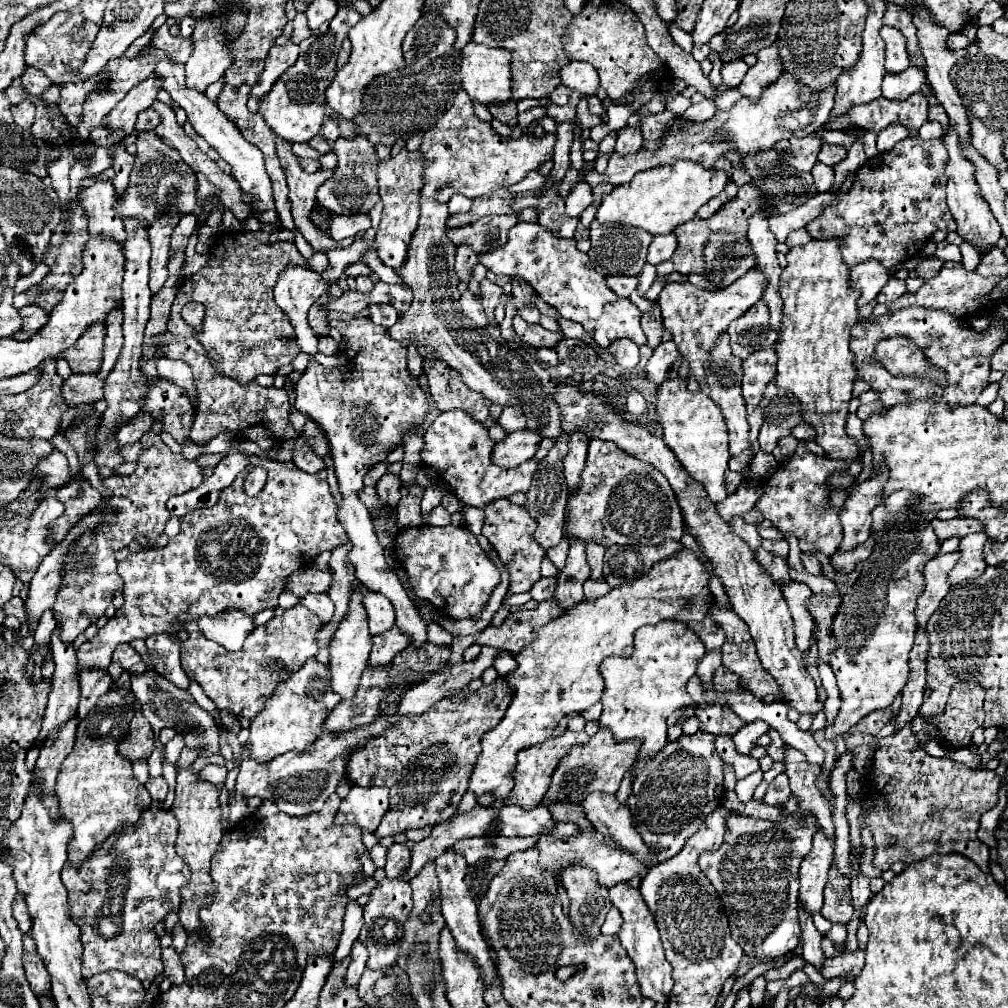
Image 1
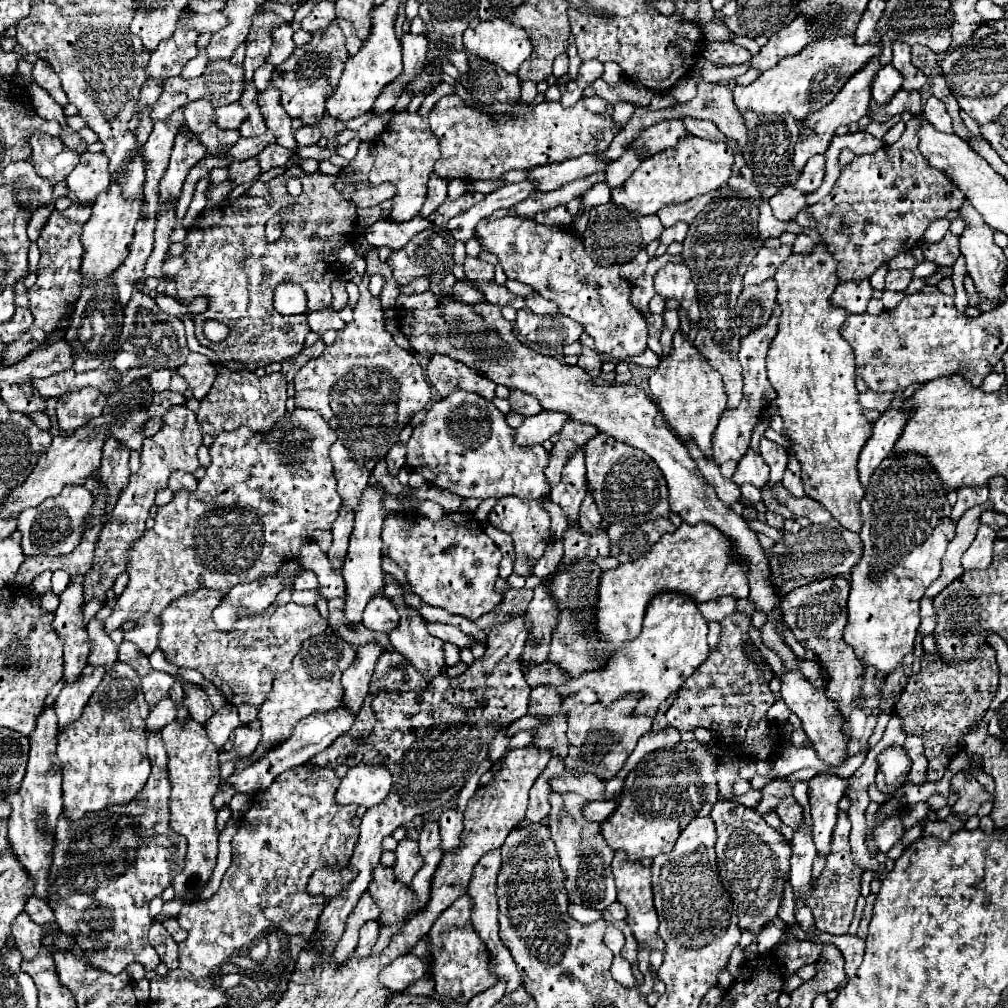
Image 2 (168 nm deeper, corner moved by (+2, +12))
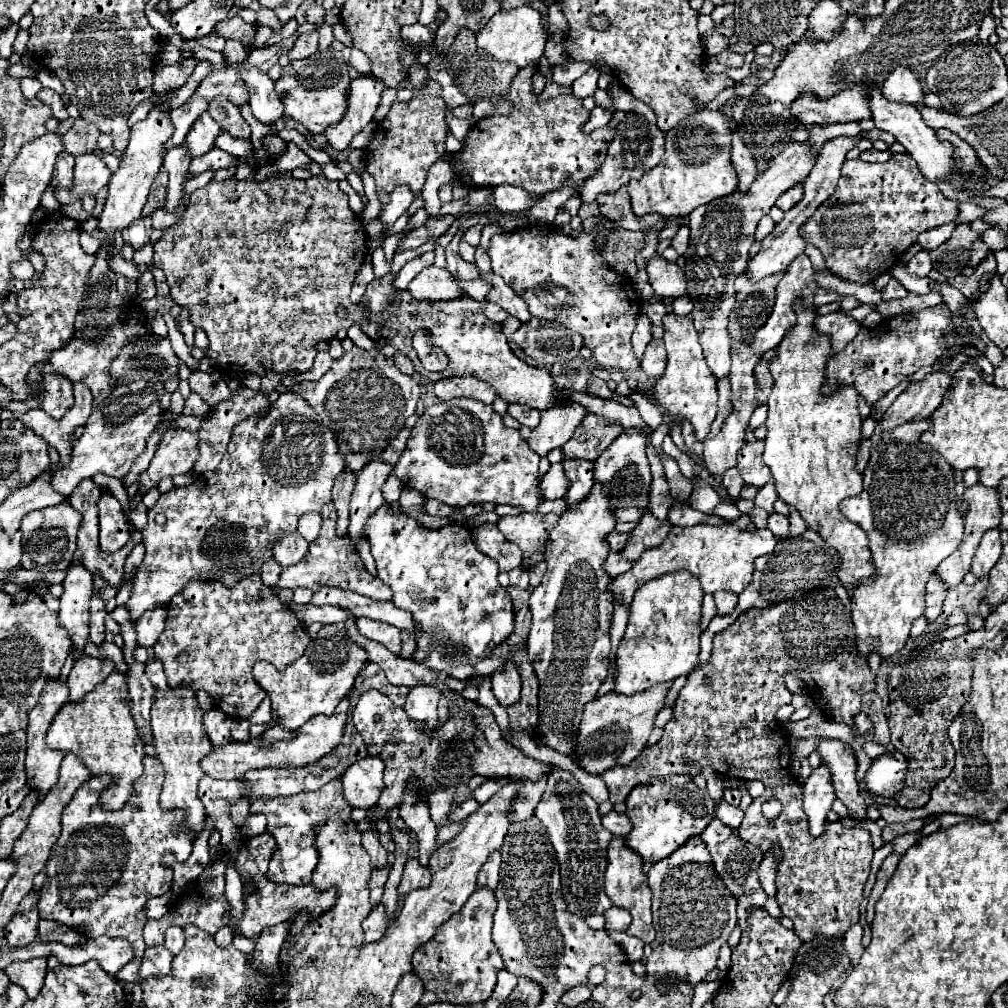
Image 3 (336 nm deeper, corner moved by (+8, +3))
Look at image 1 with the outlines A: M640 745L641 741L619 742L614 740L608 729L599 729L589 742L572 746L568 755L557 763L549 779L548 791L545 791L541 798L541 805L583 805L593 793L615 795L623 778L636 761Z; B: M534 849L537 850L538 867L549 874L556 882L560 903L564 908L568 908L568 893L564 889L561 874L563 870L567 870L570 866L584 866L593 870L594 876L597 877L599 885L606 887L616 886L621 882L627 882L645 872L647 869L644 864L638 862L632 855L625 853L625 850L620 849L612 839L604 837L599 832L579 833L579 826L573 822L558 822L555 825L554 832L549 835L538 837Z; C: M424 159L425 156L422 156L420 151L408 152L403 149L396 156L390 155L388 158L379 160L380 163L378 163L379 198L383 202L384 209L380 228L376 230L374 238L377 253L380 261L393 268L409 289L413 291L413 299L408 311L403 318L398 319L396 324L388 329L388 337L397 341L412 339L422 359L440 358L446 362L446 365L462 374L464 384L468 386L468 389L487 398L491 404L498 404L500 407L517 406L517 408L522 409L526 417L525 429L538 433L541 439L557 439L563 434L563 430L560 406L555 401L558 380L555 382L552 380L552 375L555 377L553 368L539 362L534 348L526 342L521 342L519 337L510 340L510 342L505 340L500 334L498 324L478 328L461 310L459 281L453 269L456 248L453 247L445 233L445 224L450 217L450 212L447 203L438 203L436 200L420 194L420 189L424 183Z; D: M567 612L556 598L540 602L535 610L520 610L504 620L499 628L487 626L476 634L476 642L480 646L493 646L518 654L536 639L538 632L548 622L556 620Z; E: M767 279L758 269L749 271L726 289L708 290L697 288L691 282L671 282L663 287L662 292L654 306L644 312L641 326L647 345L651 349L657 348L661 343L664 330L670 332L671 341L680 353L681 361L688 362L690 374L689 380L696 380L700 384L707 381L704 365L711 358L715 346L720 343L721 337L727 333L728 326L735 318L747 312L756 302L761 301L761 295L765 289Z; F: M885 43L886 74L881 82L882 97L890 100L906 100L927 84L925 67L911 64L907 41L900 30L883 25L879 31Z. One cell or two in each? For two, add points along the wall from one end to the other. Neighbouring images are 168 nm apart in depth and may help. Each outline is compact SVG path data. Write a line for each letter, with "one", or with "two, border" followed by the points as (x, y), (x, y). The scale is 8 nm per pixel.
A: one
B: two, border (579, 833), (562, 838), (551, 834)
C: two, border (420, 194), (419, 216), (407, 247), (407, 257), (395, 270)
D: one
E: two, border (657, 301), (662, 326), (665, 329)
F: two, border (911, 64), (895, 73), (886, 73)

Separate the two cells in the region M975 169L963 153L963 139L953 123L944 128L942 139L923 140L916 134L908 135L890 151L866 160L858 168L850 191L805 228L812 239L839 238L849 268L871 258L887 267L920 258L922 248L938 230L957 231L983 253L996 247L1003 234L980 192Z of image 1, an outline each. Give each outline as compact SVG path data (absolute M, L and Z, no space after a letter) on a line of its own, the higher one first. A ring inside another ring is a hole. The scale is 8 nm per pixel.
M949 123L944 128L942 142L947 150L948 159L945 161L944 173L946 181L947 206L952 212L952 217L956 220L957 234L963 236L964 241L973 243L980 253L996 247L1001 234L1001 226L996 221L990 205L986 202L984 195L980 192L980 186L976 182L976 166L971 159L967 159L963 153L963 139L960 138L959 131L956 131L955 125Z
M916 134L908 135L907 138L897 142L890 151L878 153L878 155L869 158L862 166L860 166L860 168L858 168L858 171L855 174L856 176L854 176L854 184L852 184L850 191L837 202L836 206L831 205L829 208L827 207L818 215L818 217L807 224L805 228L807 229L809 236L812 239L818 240L839 238L841 243L841 254L844 257L844 262L847 262L849 268L853 268L858 262L865 262L865 260L871 258L883 262L884 266L887 267L896 267L896 265L900 265L901 262L914 257L920 258L922 248L926 246L926 242L931 240L935 232L938 232L938 230L957 231L956 220L952 217L952 212L950 212L950 209L948 209L947 206L947 178L944 173L945 161L947 159L947 150L945 149L942 139L923 140L923 138L919 138Z

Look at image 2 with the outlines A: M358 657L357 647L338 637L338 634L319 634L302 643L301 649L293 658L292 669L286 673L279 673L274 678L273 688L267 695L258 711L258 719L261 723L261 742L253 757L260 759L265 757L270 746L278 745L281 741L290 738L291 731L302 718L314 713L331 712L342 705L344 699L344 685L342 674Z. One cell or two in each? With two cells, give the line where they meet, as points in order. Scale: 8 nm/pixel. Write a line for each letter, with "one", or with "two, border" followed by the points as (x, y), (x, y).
A: one

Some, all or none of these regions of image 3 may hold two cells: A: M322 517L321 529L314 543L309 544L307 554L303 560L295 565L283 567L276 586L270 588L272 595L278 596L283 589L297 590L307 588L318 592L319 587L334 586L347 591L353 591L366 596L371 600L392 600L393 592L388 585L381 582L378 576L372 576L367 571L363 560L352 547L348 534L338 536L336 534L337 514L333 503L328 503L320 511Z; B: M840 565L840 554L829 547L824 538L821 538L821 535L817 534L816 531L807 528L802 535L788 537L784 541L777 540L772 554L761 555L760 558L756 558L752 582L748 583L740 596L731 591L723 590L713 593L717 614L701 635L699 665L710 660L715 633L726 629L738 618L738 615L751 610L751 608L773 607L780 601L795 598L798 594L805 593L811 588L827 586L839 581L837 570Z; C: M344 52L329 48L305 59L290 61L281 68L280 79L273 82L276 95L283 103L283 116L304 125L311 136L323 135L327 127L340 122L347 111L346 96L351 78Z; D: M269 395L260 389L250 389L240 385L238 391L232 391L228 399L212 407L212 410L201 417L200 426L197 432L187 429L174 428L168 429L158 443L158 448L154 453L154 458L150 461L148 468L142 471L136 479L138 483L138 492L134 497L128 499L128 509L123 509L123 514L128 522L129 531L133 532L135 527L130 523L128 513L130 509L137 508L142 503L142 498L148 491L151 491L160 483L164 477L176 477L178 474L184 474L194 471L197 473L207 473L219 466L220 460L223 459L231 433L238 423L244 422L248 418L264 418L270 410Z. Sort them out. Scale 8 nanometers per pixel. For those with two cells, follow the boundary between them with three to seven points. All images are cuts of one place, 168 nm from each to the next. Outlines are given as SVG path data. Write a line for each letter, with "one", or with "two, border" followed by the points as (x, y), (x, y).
A: one
B: two, border (738, 596), (736, 606), (731, 612), (717, 614)
C: one
D: two, border (197, 432), (199, 452), (193, 464), (193, 470)

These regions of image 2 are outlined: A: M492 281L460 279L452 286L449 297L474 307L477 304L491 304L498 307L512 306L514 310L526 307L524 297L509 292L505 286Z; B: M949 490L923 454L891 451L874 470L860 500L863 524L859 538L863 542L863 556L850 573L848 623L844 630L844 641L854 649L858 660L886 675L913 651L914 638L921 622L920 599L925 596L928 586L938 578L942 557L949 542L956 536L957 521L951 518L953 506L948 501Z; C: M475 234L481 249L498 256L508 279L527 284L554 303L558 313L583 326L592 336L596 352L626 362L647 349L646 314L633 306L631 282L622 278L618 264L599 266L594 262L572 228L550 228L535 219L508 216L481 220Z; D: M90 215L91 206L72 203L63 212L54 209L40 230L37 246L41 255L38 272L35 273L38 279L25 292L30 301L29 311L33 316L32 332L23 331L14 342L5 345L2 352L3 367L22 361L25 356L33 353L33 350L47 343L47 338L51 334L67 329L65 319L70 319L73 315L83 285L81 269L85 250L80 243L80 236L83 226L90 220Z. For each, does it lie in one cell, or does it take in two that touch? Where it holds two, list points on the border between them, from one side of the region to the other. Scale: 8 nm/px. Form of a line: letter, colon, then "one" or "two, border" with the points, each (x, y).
A: two, border (462, 280), (473, 285), (487, 302)
B: one
C: one
D: one

